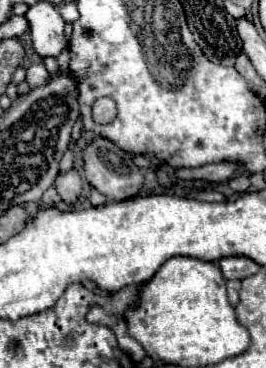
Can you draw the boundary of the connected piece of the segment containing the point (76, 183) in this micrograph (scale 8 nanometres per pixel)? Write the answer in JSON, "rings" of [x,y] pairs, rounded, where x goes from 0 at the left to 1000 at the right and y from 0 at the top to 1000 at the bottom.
{"rings":[[[259,462],[259,467],[214,478],[207,511],[214,511],[229,543],[244,543],[252,554],[274,554],[289,543],[289,533],[305,527],[305,484],[282,462]]]}

